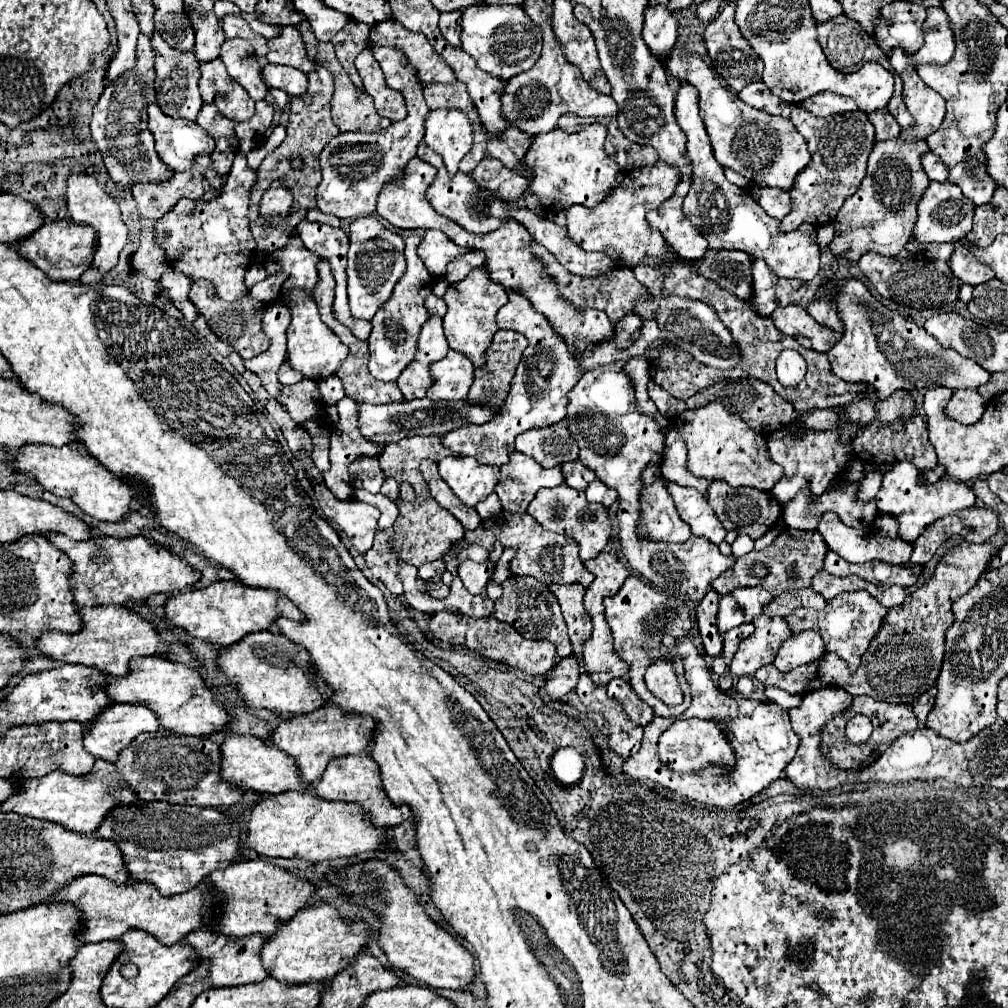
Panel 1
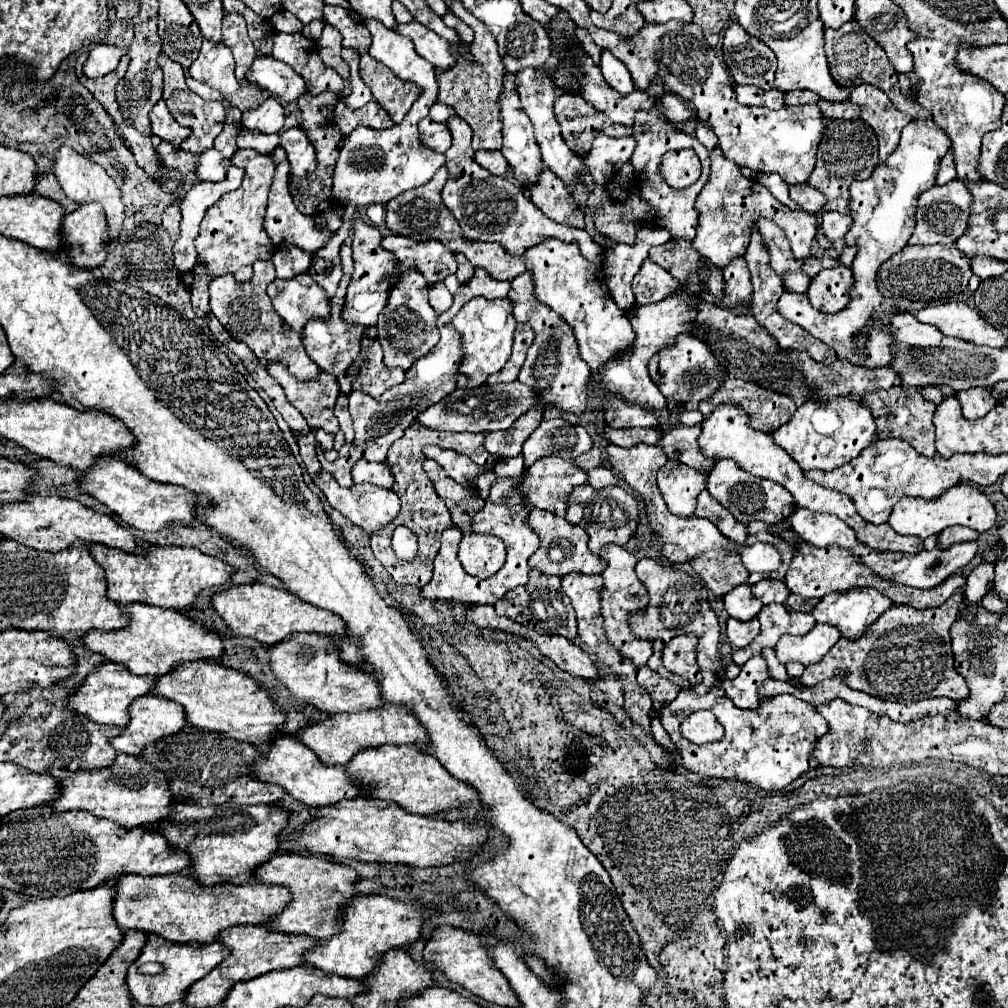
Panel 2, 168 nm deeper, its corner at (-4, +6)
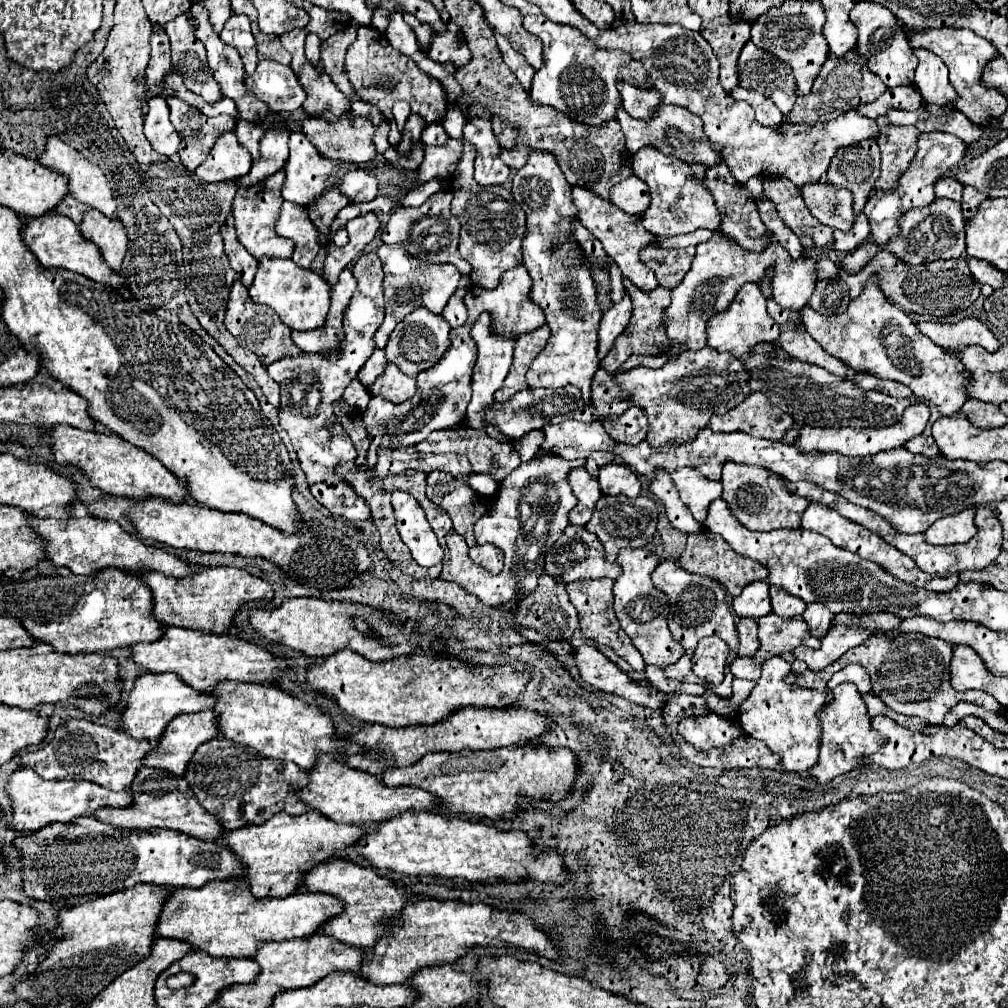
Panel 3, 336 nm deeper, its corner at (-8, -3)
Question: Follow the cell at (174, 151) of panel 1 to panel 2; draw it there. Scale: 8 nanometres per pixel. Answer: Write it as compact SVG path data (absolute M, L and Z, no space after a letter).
M162 99L150 111L150 125L152 125L152 135L160 137L162 141L170 141L178 151L180 151L180 143L190 135L186 127L174 121Z

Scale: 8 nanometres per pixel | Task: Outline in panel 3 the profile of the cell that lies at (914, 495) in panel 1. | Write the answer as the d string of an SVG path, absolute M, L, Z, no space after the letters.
M976 506L964 508L964 512L952 516L942 516L924 532L924 538L928 544L942 544L942 546L968 542L978 532L974 518L976 518Z

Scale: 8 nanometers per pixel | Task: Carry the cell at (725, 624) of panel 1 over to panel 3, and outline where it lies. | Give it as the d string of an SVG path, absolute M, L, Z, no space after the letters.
M756 582L744 588L744 592L732 600L732 608L738 618L758 620L762 616L768 616L772 612L770 596L768 596L768 582Z

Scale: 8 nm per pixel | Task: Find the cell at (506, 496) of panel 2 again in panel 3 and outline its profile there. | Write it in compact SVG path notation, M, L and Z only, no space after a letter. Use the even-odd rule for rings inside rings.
M546 452L544 456L536 456L530 462L522 462L512 476L506 476L500 482L500 492L498 498L494 500L494 506L474 524L474 538L478 544L494 544L504 552L504 570L498 576L486 574L484 568L476 568L476 564L470 562L468 558L468 544L456 534L450 532L446 536L446 546L450 552L448 562L442 566L444 578L458 582L468 594L474 594L482 604L486 606L504 606L508 602L520 602L526 596L530 596L536 588L538 576L544 574L544 558L548 548L560 538L564 528L568 526L566 514L576 506L576 496L572 494L566 474L568 470L584 466L584 460L564 460L552 452ZM544 518L548 524L546 534L536 534L536 522ZM456 572L464 572L464 576L456 576Z

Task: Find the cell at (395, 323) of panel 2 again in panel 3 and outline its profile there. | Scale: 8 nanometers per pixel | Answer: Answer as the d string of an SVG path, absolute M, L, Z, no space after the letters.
M416 308L392 330L388 344L386 344L386 358L388 362L396 364L400 372L404 372L410 378L416 378L418 372L432 368L448 350L450 346L448 332L450 332L450 326L438 314L426 308Z

